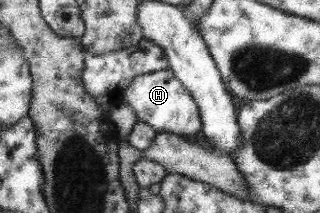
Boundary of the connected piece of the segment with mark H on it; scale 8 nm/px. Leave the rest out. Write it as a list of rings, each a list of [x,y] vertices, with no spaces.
[[[168,69],[135,76],[123,90],[120,101],[131,107],[132,112],[135,112],[137,121],[144,122],[144,124],[150,126],[156,133],[168,132],[182,138],[198,138],[199,136],[201,121],[196,103],[186,88],[180,84],[179,80],[176,80],[172,71]]]

